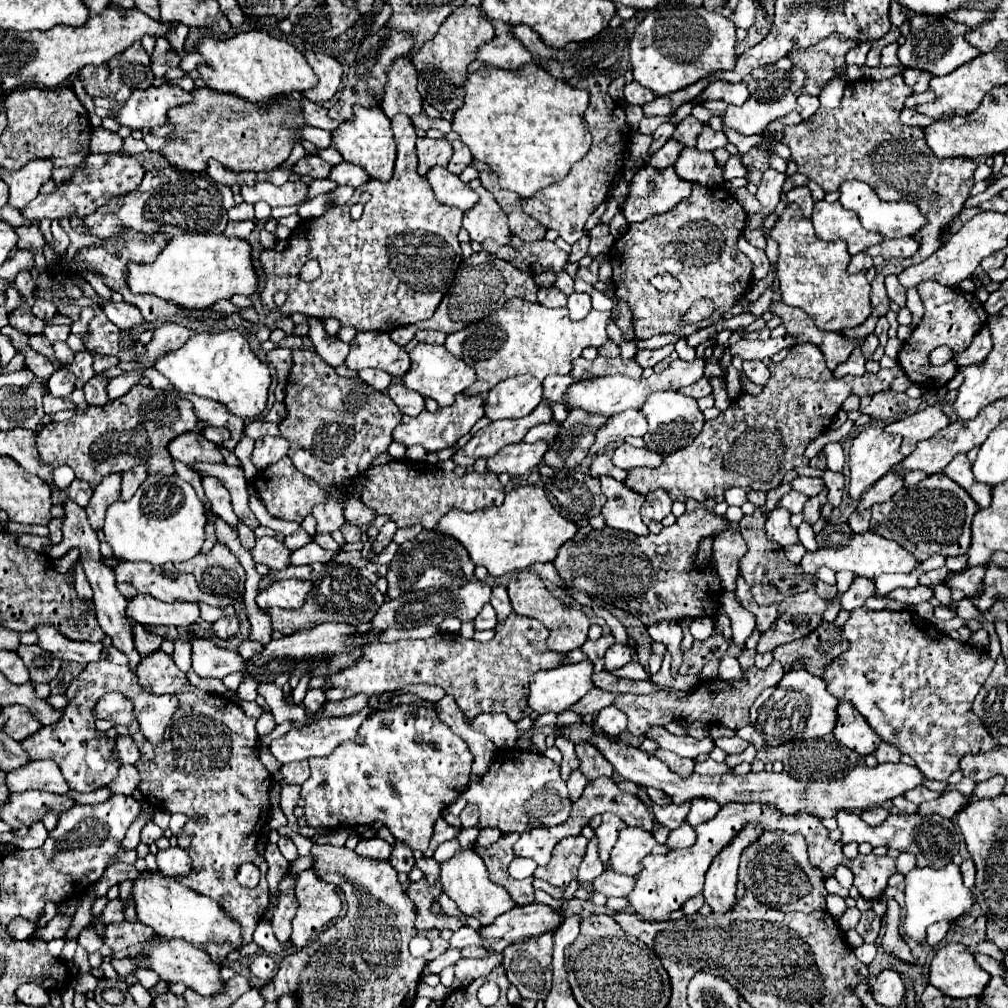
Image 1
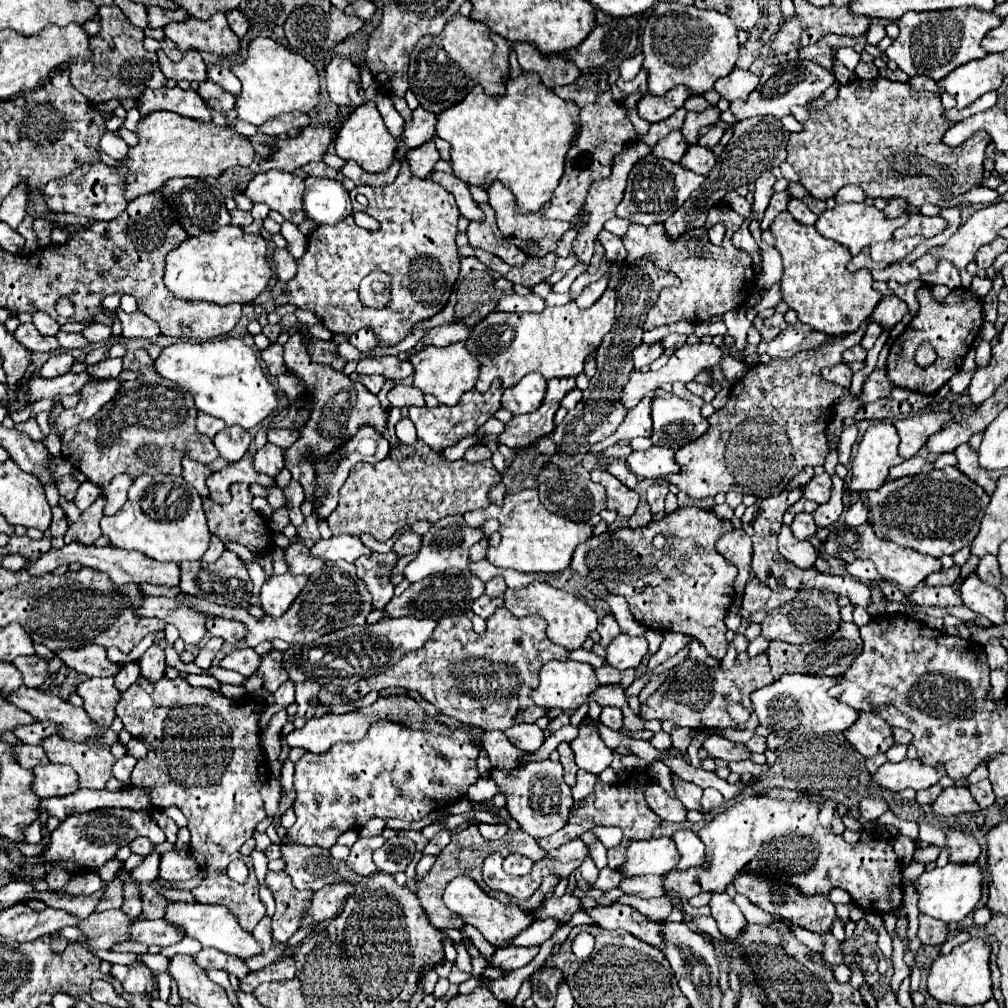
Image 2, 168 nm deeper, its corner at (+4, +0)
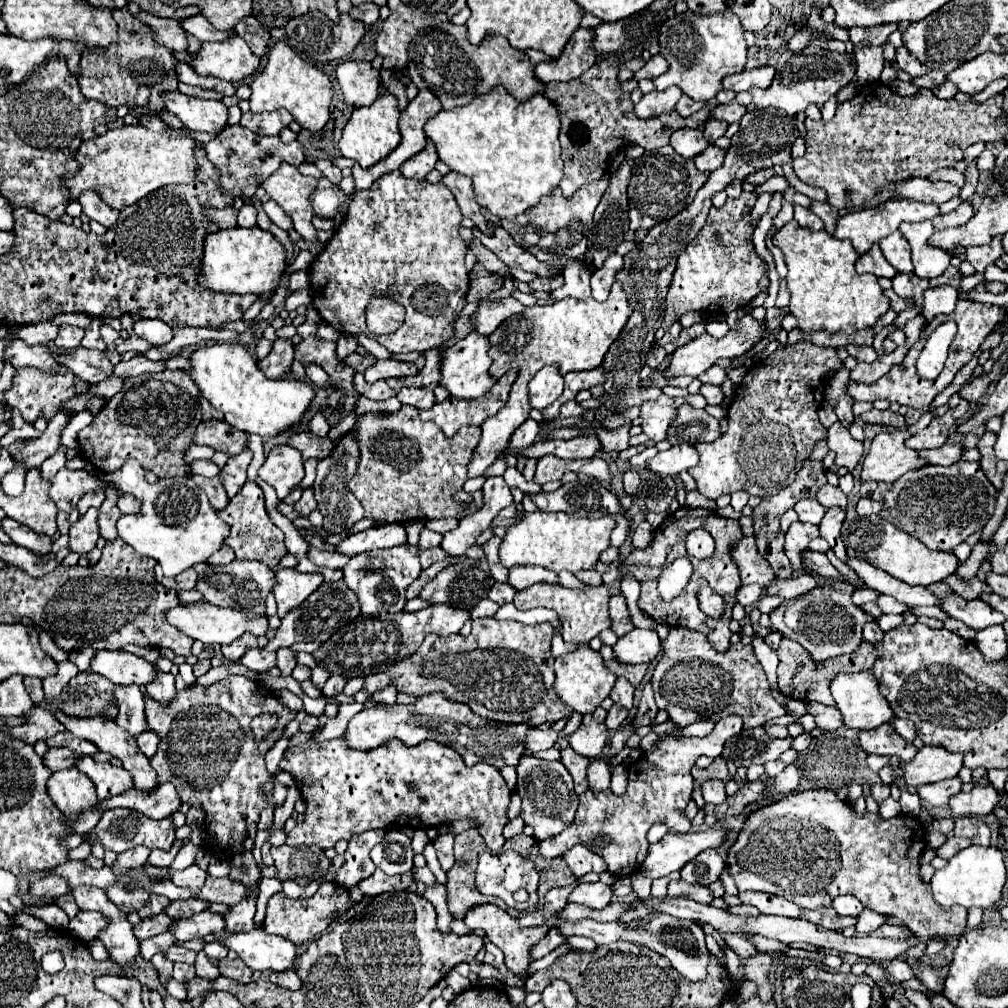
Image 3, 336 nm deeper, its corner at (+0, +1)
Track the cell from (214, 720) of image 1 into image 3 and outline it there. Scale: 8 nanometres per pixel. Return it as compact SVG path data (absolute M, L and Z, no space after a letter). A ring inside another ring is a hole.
M228 676L208 688L198 684L188 686L176 692L170 704L158 704L158 700L144 694L144 712L150 730L160 738L158 752L150 758L152 768L158 774L158 782L172 782L182 802L202 806L206 814L204 832L212 850L230 858L228 878L250 888L250 894L244 900L222 914L226 930L250 932L256 928L256 882L260 880L260 868L256 866L254 856L248 850L238 848L238 844L246 842L248 826L258 822L262 808L277 808L285 801L287 787L266 770L264 756L272 748L274 740L282 736L284 726L296 716L296 712L282 706L272 690L266 690L246 676ZM258 714L278 716L278 728L266 736L266 740L254 740L254 732L250 728L250 720ZM268 781L272 781L275 787L271 794L262 794L262 786ZM242 866L248 868L246 874L240 872Z

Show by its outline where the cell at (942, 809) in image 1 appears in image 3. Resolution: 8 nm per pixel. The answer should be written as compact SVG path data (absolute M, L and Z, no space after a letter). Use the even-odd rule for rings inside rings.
M992 784L976 786L970 792L958 792L950 798L952 816L986 816L998 804L998 794Z

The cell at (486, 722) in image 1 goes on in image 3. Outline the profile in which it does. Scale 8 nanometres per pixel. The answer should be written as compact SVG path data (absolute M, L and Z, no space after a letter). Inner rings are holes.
M530 728L530 732L526 734L526 750L528 752L540 752L540 750L548 750L554 746L558 738L558 732L552 728L548 730L540 730L540 728Z

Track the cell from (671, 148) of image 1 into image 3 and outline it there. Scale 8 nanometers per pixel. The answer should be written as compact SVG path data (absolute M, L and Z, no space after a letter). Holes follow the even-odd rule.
M682 128L672 132L670 136L670 146L682 156L682 158L694 158L700 152L704 152L710 144L704 140L700 130L690 130L690 128Z

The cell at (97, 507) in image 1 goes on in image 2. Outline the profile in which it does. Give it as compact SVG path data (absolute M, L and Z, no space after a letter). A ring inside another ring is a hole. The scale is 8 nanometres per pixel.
M100 497L86 511L82 511L80 519L74 525L70 525L70 529L68 529L66 535L72 541L78 541L82 545L94 545L94 541L102 535L102 531L100 531L100 519L104 515L102 513L104 511L104 503L106 503L104 497Z

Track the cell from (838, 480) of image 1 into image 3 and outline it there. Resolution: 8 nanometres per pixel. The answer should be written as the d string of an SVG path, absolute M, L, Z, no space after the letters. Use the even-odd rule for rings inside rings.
M828 508L822 522L820 522L820 536L830 544L830 548L836 552L836 556L846 564L848 554L844 550L844 544L838 542L842 522L844 522L844 510L842 508Z

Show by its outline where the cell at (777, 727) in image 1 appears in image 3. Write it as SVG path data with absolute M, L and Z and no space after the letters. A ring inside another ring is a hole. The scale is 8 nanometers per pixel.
M872 672L840 674L832 680L830 690L836 700L836 708L842 714L842 722L848 728L870 730L888 722L894 714L888 700L880 694L878 682Z

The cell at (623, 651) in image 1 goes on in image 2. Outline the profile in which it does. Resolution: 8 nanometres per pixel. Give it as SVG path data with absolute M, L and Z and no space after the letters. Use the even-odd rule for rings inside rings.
M622 633L612 641L610 647L606 647L606 651L606 663L622 671L640 665L640 661L648 653L648 641L644 637L630 637Z

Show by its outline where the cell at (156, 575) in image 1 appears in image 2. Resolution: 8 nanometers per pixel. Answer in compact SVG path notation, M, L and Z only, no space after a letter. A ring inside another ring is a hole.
M336 561L328 563L326 569L310 575L308 585L300 591L296 601L290 605L290 609L282 617L270 617L266 615L262 621L254 619L246 609L238 607L220 607L216 603L210 603L202 597L186 597L180 593L176 601L190 601L192 607L202 609L206 613L218 615L218 617L230 617L236 621L242 621L248 627L248 647L256 647L262 641L272 641L272 639L282 639L288 641L290 645L308 645L316 641L322 635L328 635L336 629L350 627L350 625L364 625L366 615L372 611L370 605L370 593L366 593L366 587L358 577L354 577L354 565L346 561Z

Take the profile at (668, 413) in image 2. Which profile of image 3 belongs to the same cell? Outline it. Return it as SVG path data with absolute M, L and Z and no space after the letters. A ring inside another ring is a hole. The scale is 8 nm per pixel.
M682 404L668 428L666 440L672 446L678 444L694 446L696 442L714 442L718 436L720 426L716 418L712 418L706 410L696 410L690 404Z

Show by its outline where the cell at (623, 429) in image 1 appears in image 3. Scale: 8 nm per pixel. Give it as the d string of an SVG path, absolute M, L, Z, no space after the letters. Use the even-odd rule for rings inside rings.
M662 394L658 400L644 402L640 406L640 426L642 432L652 440L660 442L666 438L666 430L676 414L676 408L684 402L684 398L670 398Z

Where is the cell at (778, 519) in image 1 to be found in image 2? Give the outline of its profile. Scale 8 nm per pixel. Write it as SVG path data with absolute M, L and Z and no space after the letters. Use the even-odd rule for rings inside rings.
M784 525L778 535L778 549L784 559L788 559L790 563L794 563L800 569L812 569L818 559L818 551L812 547L812 543L794 541L794 535L790 533L788 525Z

